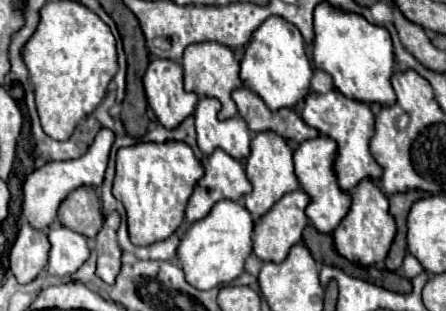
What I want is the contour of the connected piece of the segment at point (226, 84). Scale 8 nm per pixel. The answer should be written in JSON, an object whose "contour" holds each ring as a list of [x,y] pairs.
{"contour":[[[206,41],[206,43],[194,43],[188,45],[184,51],[184,59],[182,59],[182,69],[184,69],[184,83],[186,83],[186,91],[188,93],[196,93],[198,97],[214,97],[222,103],[220,109],[220,119],[230,119],[238,115],[236,103],[232,101],[230,93],[236,87],[242,87],[240,81],[240,65],[234,59],[234,53],[230,47],[214,43],[214,41]]]}

